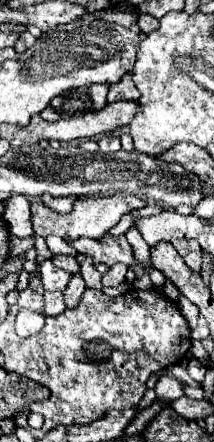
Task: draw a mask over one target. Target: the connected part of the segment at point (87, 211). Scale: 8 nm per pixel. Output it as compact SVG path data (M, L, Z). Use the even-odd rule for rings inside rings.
M115 194L115 196L99 196L99 198L77 198L77 202L73 204L73 210L69 214L57 214L53 210L49 210L39 198L31 198L31 224L33 224L33 232L37 236L51 236L57 234L63 240L77 240L81 236L89 236L89 238L101 238L103 234L109 232L109 228L113 228L123 214L145 206L147 202L143 202L137 196L131 194Z

